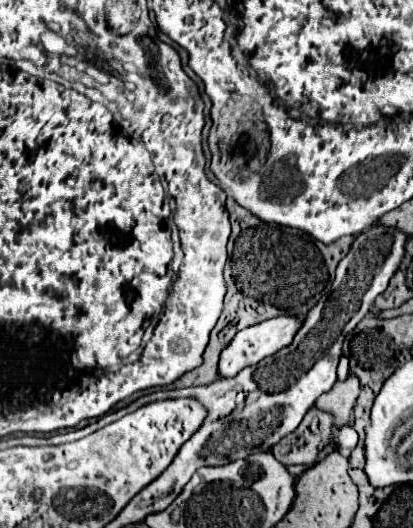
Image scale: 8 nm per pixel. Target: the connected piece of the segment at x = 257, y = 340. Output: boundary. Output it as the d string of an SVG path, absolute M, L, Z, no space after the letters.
M278 316L278 318L270 318L270 320L264 320L260 324L254 324L254 326L248 326L244 330L240 330L234 336L234 340L222 350L220 360L218 360L218 374L222 378L236 376L242 368L258 364L260 360L276 354L280 348L284 348L284 346L288 346L292 342L298 328L300 328L300 320L296 320L292 316Z

